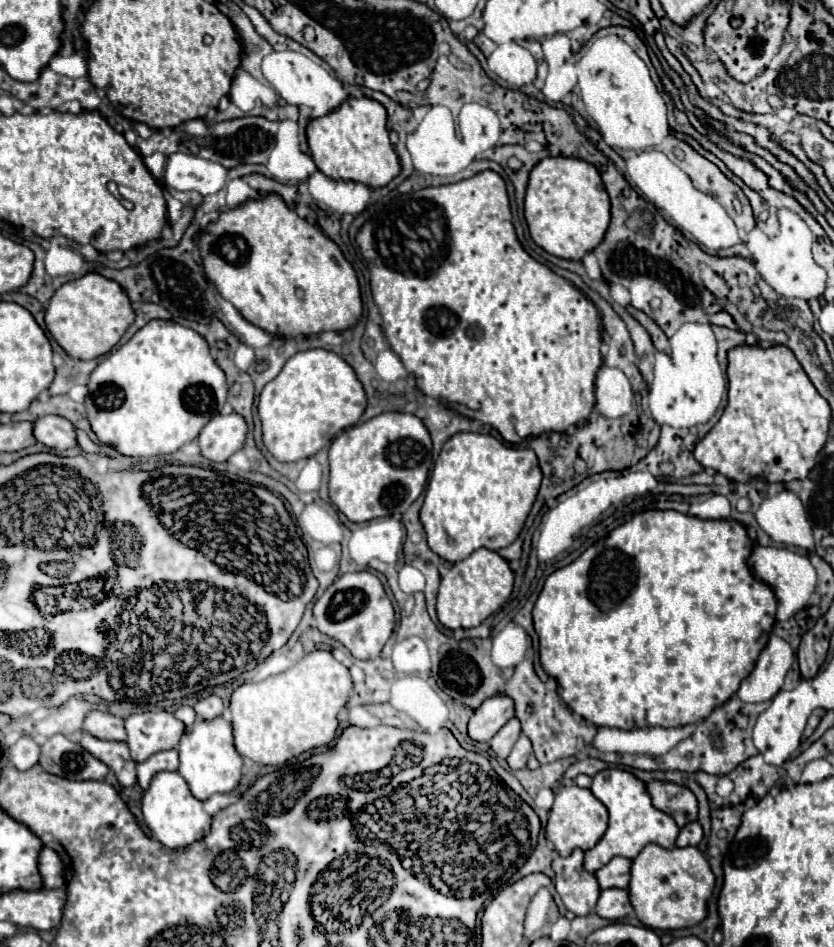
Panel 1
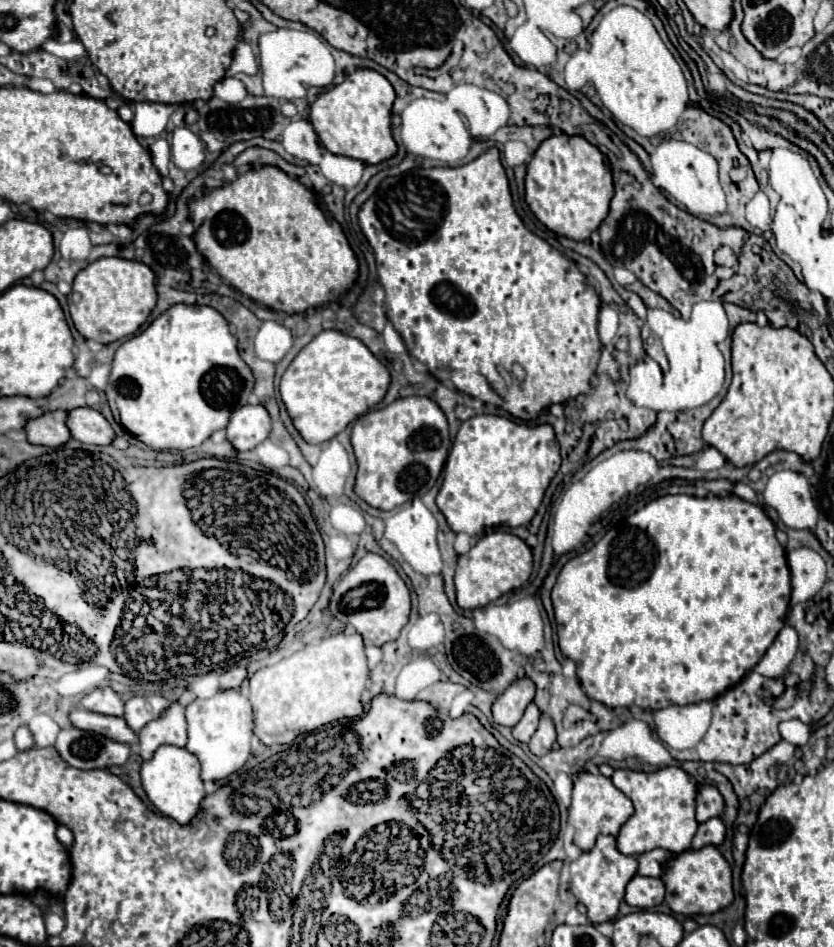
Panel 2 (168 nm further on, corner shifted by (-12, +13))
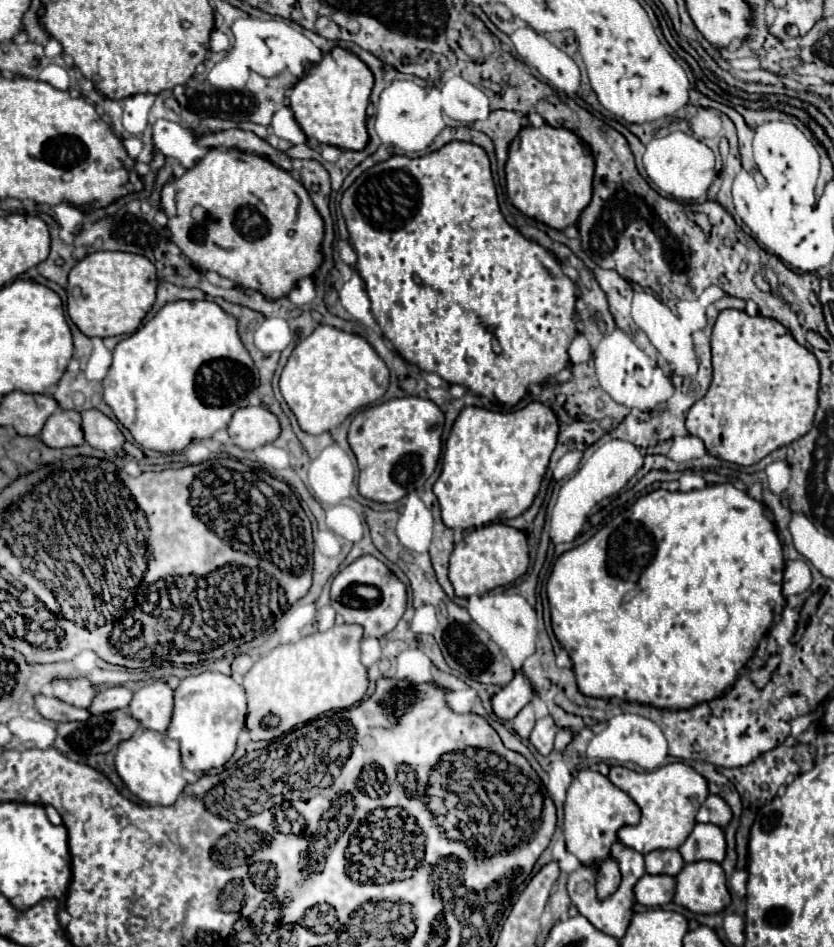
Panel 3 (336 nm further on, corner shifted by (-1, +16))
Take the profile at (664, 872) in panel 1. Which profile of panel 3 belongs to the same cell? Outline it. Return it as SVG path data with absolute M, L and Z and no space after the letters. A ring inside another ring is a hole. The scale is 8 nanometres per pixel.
M709 860L685 864L675 876L673 902L695 914L721 912L731 902L721 864Z

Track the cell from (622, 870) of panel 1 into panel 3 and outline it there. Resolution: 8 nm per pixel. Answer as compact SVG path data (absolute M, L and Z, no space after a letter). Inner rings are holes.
M653 850L653 852L647 852L643 858L645 858L645 872L647 874L675 876L685 864L677 850Z

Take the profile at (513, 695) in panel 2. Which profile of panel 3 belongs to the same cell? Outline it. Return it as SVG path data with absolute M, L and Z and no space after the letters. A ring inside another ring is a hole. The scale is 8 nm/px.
M517 672L513 676L513 680L503 686L491 700L493 704L493 712L497 714L497 718L501 720L513 720L517 716L517 712L533 698L533 690L531 690L531 682Z

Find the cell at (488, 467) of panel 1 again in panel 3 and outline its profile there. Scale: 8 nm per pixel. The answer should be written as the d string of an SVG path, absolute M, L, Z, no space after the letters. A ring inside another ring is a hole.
M531 402L527 408L507 414L475 406L463 408L445 442L443 470L433 486L433 494L441 504L443 524L447 524L453 530L455 528L473 530L489 522L501 522L521 516L533 504L533 498L539 492L551 452L555 450L557 444L557 434L559 424L553 410L547 404Z

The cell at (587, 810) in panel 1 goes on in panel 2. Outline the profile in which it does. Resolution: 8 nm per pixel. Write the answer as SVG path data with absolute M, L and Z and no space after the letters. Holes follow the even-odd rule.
M580 773L574 781L574 793L572 793L572 807L568 813L568 823L574 827L574 843L582 851L590 851L596 843L598 835L618 835L620 827L628 821L628 817L634 813L632 801L614 787L614 783L604 775L592 775L592 773Z

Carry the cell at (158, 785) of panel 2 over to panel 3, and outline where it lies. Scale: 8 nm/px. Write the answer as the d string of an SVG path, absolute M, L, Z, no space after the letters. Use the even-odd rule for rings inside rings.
M139 730L135 736L121 742L115 752L115 768L127 788L149 806L173 806L187 786L185 778L181 776L183 762L179 756L179 744L153 730Z

